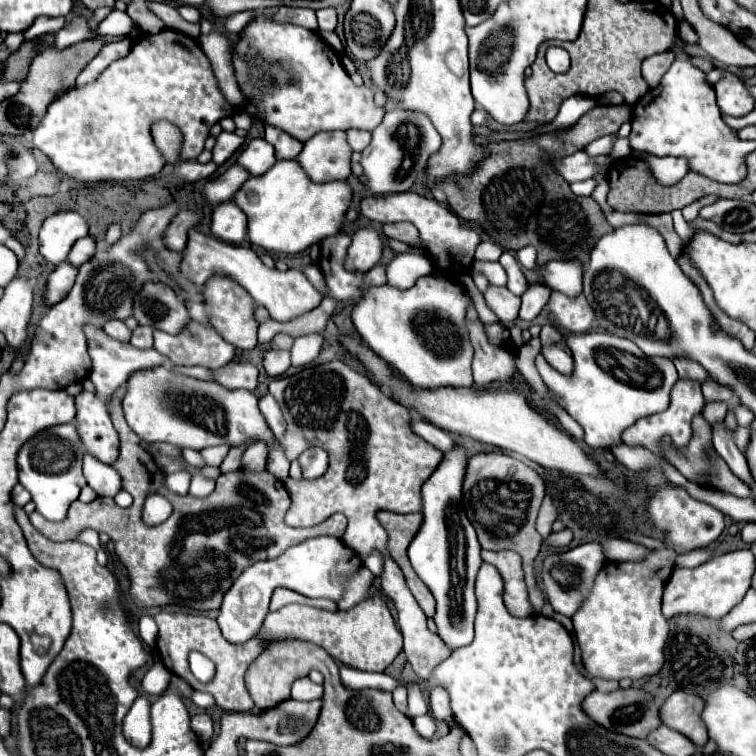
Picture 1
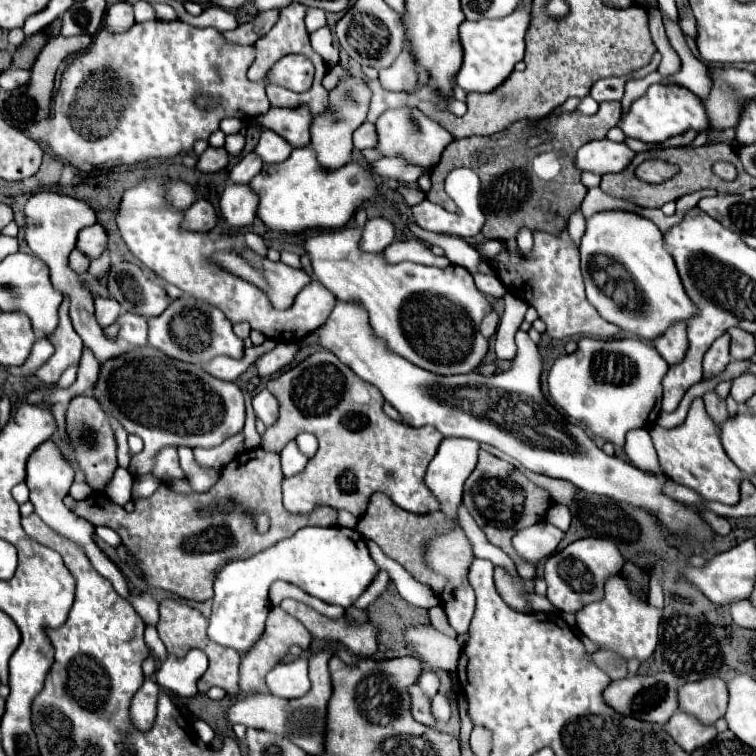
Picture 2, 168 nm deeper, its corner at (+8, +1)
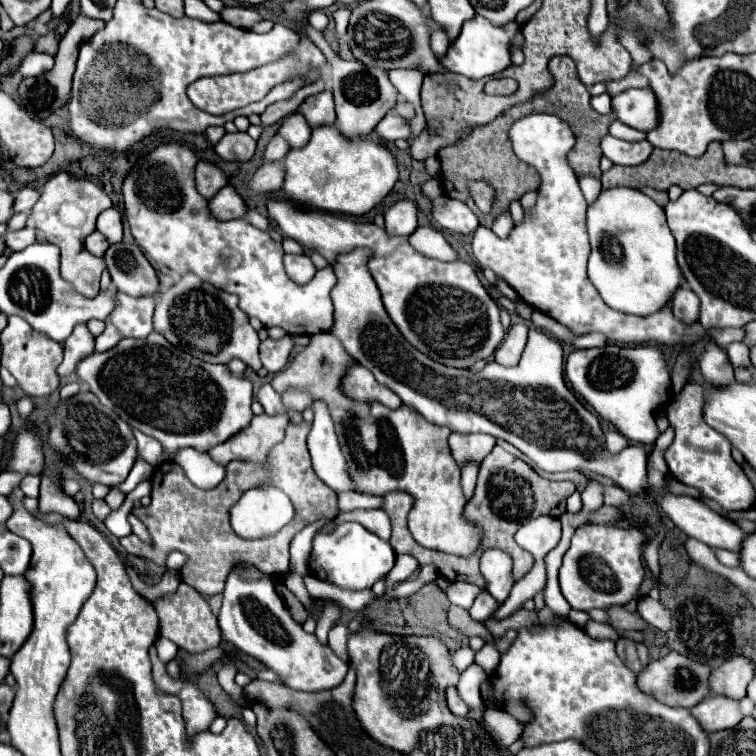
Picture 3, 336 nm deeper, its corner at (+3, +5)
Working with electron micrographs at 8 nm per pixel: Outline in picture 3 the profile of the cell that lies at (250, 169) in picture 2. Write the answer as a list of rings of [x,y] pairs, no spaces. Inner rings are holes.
[[[276,134],[272,140],[270,140],[270,144],[268,144],[268,148],[266,148],[266,152],[264,152],[264,160],[266,162],[270,162],[270,160],[284,160],[284,156],[290,152],[290,144],[280,136],[280,134]]]

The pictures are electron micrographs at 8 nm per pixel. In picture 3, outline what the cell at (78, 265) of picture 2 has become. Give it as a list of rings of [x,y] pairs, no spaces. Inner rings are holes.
[[[94,230],[94,232],[86,238],[86,248],[88,248],[88,252],[94,252],[94,256],[102,256],[108,246],[110,246],[108,240],[106,240],[98,230]]]

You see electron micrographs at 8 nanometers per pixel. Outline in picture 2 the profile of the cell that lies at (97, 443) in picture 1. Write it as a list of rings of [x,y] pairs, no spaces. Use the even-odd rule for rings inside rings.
[[[75,396],[67,408],[67,434],[75,448],[75,460],[87,476],[87,482],[93,490],[103,490],[107,480],[117,468],[117,442],[111,430],[111,424],[101,408],[101,404],[91,396]]]

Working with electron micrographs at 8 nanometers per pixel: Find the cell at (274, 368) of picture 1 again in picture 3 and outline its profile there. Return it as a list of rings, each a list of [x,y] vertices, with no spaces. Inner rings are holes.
[[[284,336],[282,340],[264,340],[260,344],[260,358],[262,358],[262,366],[268,370],[268,372],[280,372],[288,358],[290,358],[290,352],[292,352],[292,340],[290,336]]]

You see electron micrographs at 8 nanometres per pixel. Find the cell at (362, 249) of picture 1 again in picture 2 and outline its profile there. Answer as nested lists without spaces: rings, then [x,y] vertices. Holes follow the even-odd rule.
[[[373,218],[373,220],[367,220],[367,224],[363,226],[359,248],[363,252],[377,254],[377,252],[383,252],[393,240],[395,240],[393,224],[385,218]]]

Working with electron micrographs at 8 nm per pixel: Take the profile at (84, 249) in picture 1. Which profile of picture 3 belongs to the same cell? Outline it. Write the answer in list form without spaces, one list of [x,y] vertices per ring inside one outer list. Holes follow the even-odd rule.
[[[108,208],[98,216],[96,228],[110,240],[110,244],[122,240],[122,216],[116,208]]]

